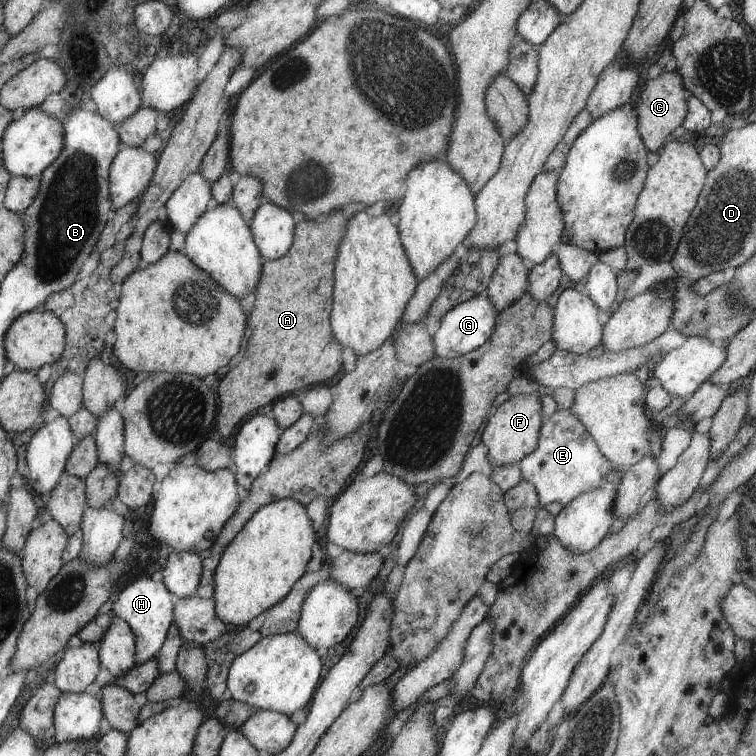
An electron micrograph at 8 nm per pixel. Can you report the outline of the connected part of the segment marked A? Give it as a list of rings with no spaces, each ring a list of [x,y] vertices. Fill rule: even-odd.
[[[338,210],[334,214],[329,214],[321,220],[312,220],[310,218],[303,219],[297,224],[297,230],[294,237],[294,244],[288,253],[282,258],[268,260],[262,269],[261,281],[258,283],[255,290],[256,304],[254,304],[254,310],[251,312],[249,323],[250,338],[247,338],[247,345],[244,347],[244,353],[242,354],[242,360],[227,374],[224,378],[220,379],[218,389],[218,414],[217,414],[217,426],[216,431],[221,434],[222,441],[226,440],[228,436],[232,436],[238,428],[238,424],[242,422],[240,418],[252,414],[254,410],[278,400],[280,396],[284,394],[291,395],[296,390],[302,390],[306,386],[313,387],[314,385],[328,384],[330,378],[334,378],[340,368],[342,368],[342,346],[336,342],[332,330],[330,330],[330,310],[332,310],[332,286],[334,286],[334,262],[336,262],[336,254],[338,254],[338,246],[345,236],[346,229],[348,228],[348,220],[346,216]]]

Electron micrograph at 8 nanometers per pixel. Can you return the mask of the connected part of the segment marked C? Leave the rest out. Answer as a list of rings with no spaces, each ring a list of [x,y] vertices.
[[[676,71],[662,72],[654,79],[647,80],[644,90],[638,99],[637,110],[642,138],[646,142],[646,148],[651,153],[659,153],[666,143],[666,137],[678,128],[686,118],[686,98],[684,98],[684,85],[680,73]]]

